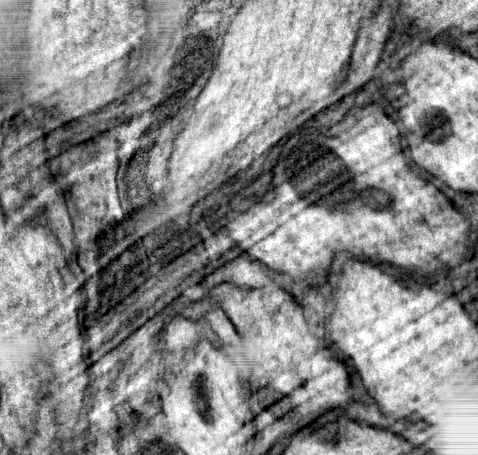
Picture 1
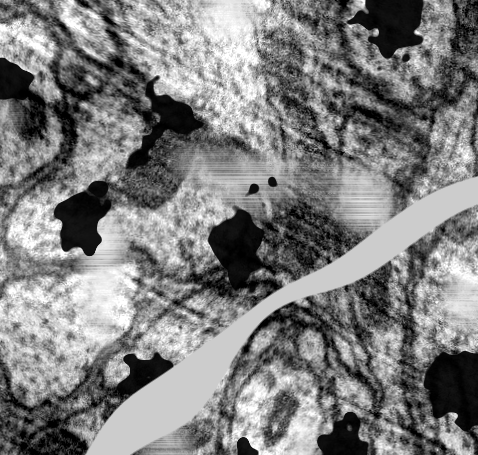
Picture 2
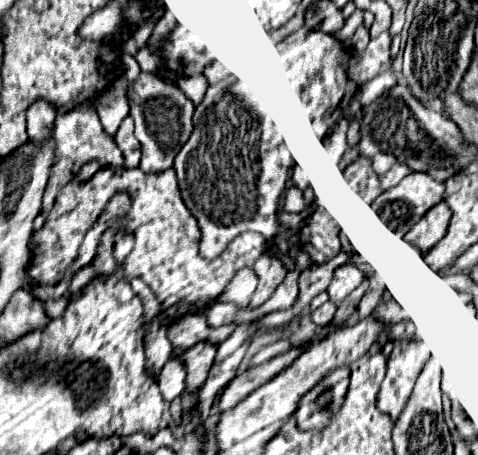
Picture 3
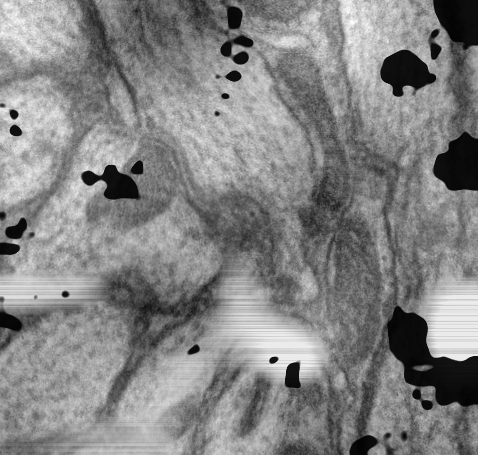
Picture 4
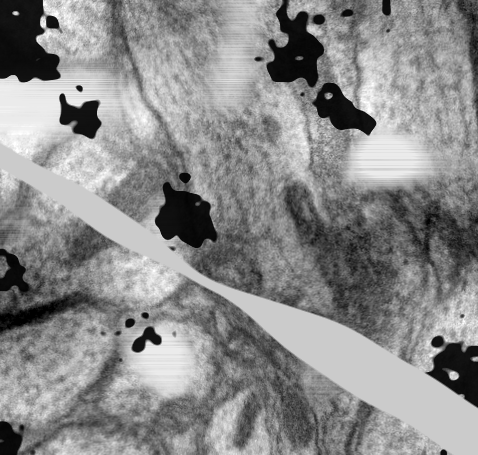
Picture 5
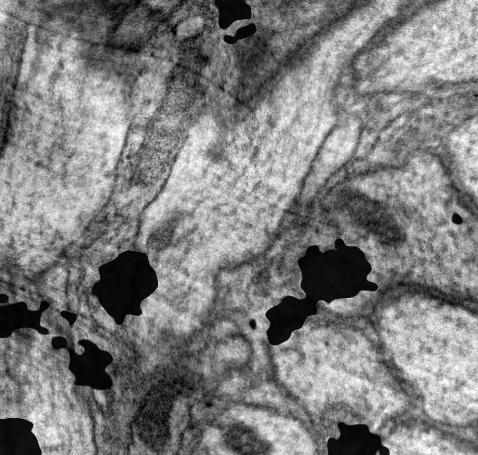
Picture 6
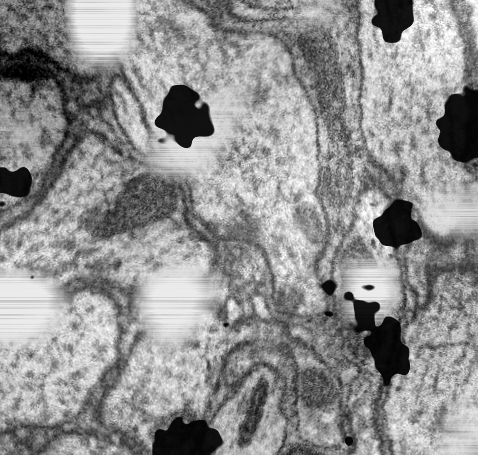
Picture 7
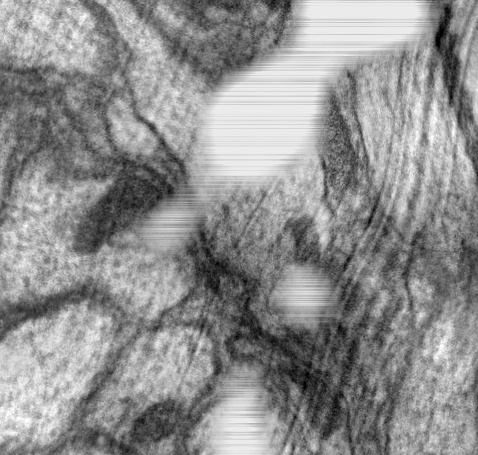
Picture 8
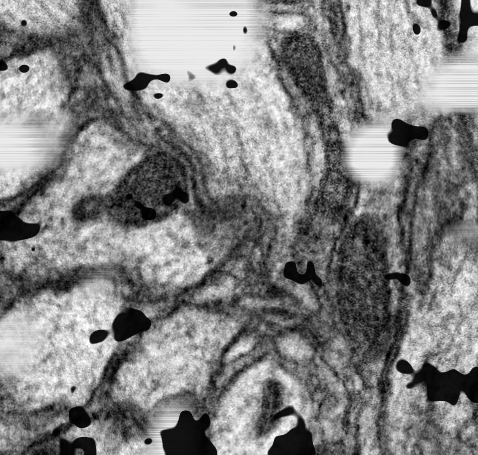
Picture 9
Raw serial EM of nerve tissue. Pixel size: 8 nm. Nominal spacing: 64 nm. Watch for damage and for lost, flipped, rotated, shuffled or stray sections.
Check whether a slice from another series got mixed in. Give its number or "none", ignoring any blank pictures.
3

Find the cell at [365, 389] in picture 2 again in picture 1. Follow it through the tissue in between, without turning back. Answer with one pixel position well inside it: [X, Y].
[140, 392]

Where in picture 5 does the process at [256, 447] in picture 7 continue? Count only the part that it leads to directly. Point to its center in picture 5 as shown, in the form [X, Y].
[239, 445]

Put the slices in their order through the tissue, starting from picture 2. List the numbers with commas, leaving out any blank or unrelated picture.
2, 1, 9, 4, 7, 5, 8, 6

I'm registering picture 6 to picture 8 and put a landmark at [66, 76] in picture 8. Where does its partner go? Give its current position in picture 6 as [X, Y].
[413, 85]

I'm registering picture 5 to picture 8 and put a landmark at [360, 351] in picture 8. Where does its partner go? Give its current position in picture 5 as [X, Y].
[378, 326]

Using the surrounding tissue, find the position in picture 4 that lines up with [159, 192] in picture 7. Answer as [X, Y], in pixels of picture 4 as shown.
[151, 173]

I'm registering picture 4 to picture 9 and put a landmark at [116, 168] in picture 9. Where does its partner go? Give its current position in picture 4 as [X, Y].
[119, 159]

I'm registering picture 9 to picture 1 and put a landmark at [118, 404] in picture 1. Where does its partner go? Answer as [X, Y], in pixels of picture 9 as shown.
[360, 402]

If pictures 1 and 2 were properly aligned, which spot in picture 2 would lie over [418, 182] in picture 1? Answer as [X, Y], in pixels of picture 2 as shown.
[51, 180]

